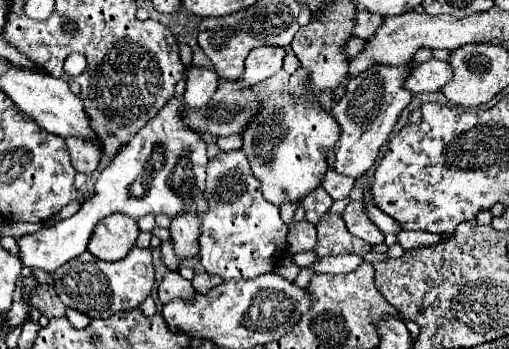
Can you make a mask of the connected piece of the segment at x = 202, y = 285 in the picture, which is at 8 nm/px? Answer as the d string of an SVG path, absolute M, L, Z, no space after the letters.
M195 274L195 278L191 280L193 282L193 286L195 286L195 290L199 292L199 294L207 294L213 286L217 286L217 284L221 284L223 280L221 278L217 278L217 276L213 276L213 274Z

